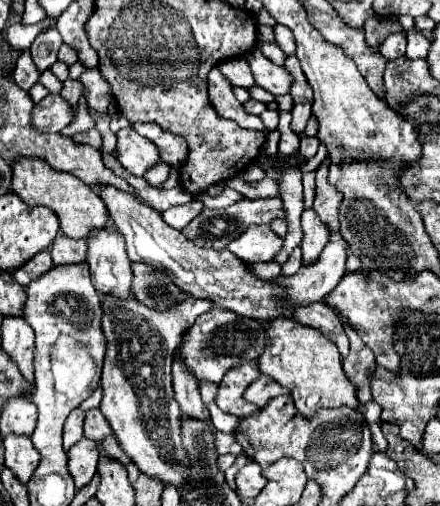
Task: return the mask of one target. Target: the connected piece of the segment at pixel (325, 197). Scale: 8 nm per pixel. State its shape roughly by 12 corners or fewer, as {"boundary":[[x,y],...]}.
{"boundary":[[325,159],[317,169],[317,195],[313,209],[339,231],[339,191],[329,185]]}

